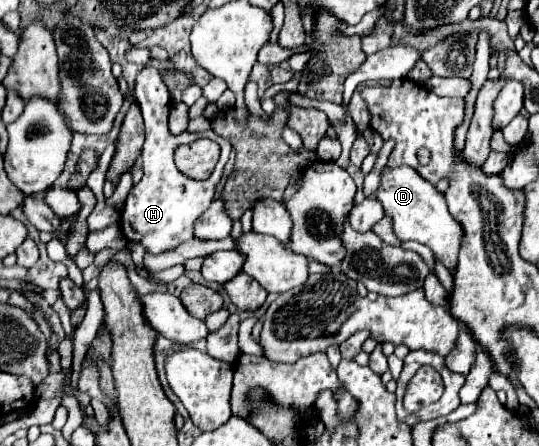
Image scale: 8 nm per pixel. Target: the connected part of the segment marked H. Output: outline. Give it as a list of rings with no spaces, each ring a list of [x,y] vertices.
[[[145,68],[137,74],[135,80],[135,102],[141,108],[143,122],[145,122],[145,146],[143,146],[143,178],[139,184],[135,184],[127,196],[123,214],[121,214],[121,232],[131,242],[141,242],[147,252],[159,254],[165,250],[171,250],[179,246],[181,242],[193,238],[193,224],[195,220],[209,208],[209,204],[215,198],[215,186],[221,180],[223,166],[229,160],[231,144],[229,140],[217,136],[213,130],[205,130],[203,136],[215,140],[221,146],[221,158],[213,170],[213,174],[207,180],[189,180],[185,174],[181,174],[175,166],[173,152],[177,150],[177,144],[191,144],[193,140],[199,140],[201,134],[189,134],[183,132],[179,136],[171,136],[167,128],[169,108],[171,108],[171,96],[167,86],[161,80],[161,74],[153,68]]]

